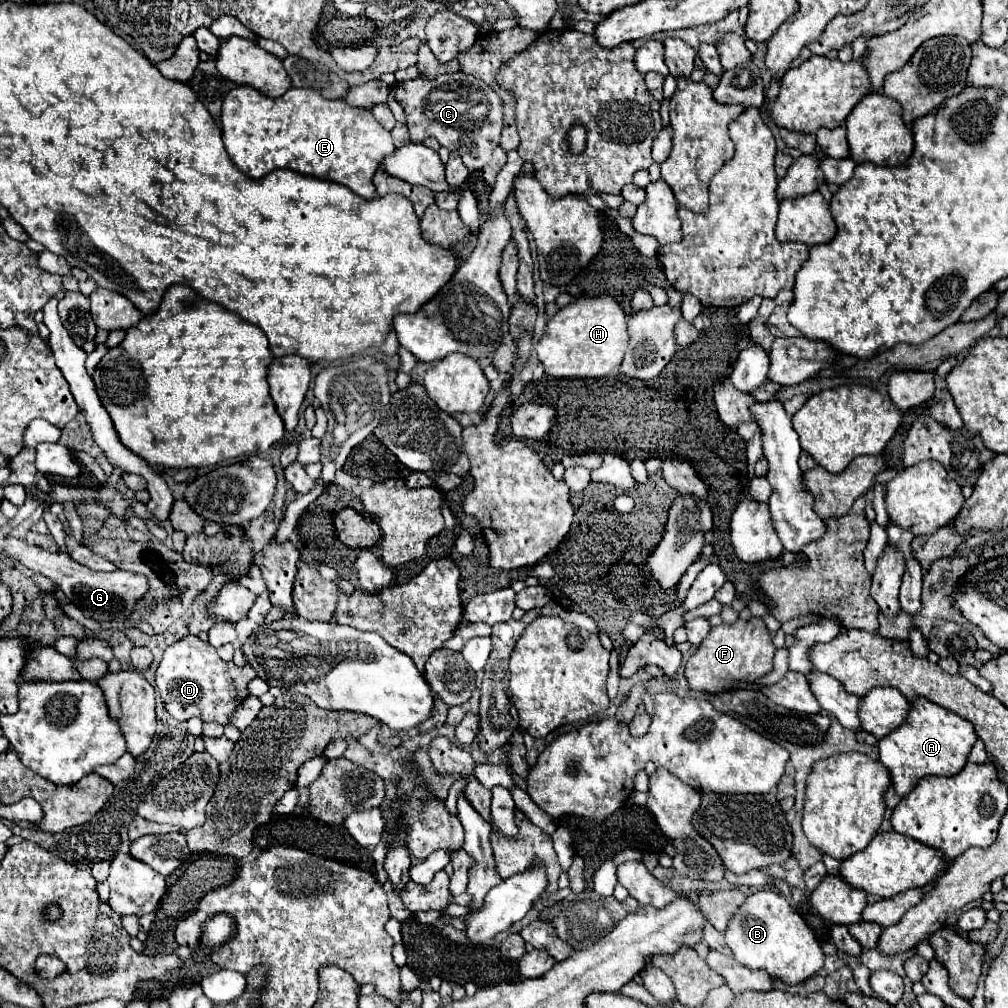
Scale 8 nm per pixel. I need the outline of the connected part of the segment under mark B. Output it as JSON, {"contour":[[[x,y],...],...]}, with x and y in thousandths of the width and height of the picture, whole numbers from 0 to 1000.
{"contour":[[[764,882],[742,888],[734,906],[718,924],[718,932],[732,955],[742,961],[762,963],[780,977],[796,977],[817,959],[819,947],[807,924],[774,886]]]}

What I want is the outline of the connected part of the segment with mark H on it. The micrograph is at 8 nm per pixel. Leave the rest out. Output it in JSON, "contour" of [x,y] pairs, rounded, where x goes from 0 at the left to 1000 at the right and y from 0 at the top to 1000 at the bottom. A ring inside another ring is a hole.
{"contour":[[[575,295],[558,305],[540,324],[540,332],[532,342],[532,352],[540,368],[552,376],[569,374],[601,374],[609,370],[621,350],[623,330],[621,313],[609,295]]]}

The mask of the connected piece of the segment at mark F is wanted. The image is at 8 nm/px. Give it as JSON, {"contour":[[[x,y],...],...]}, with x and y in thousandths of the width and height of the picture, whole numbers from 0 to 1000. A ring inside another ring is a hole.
{"contour":[[[746,612],[744,616],[732,614],[728,618],[714,618],[704,624],[696,640],[683,654],[681,674],[687,684],[706,689],[730,682],[728,678],[732,676],[746,678],[748,674],[754,674],[756,670],[764,668],[766,654],[768,654],[768,638],[756,614]]]}

